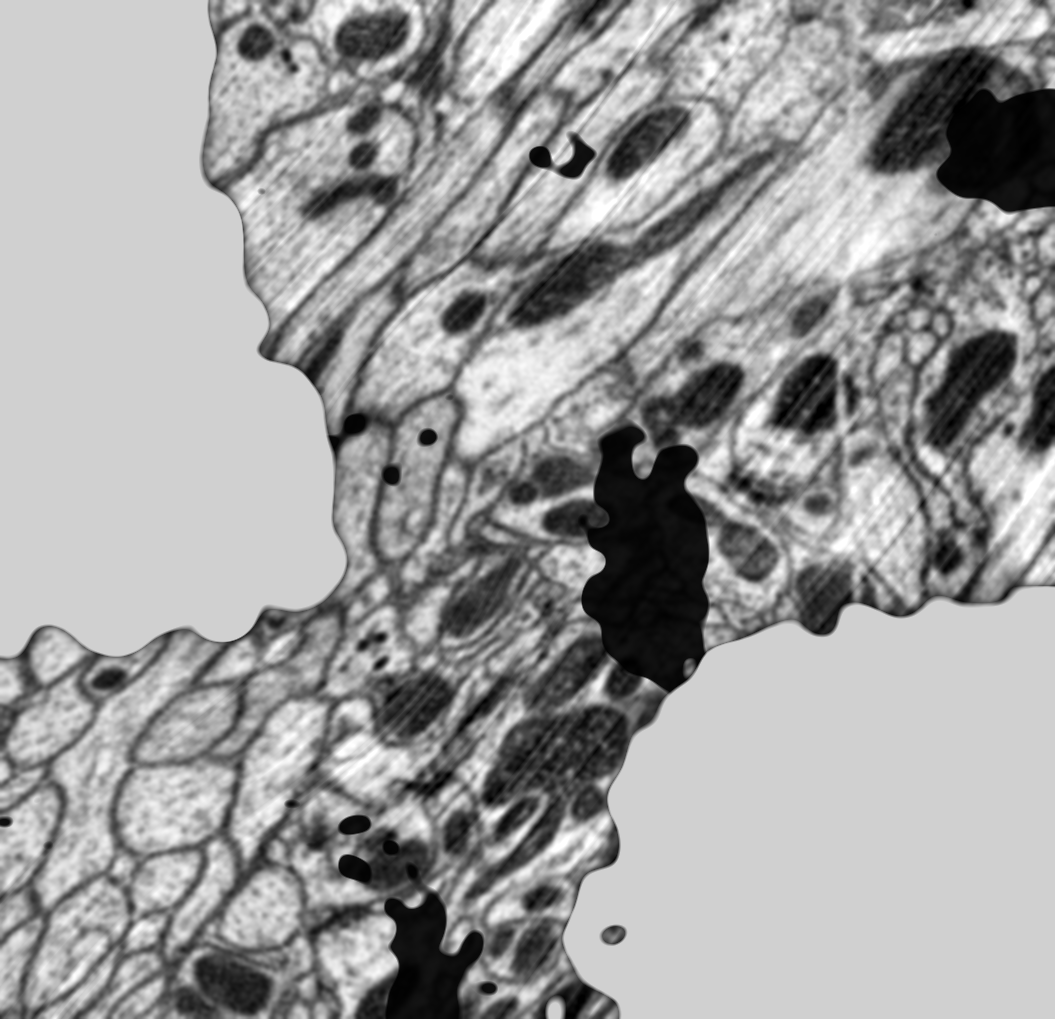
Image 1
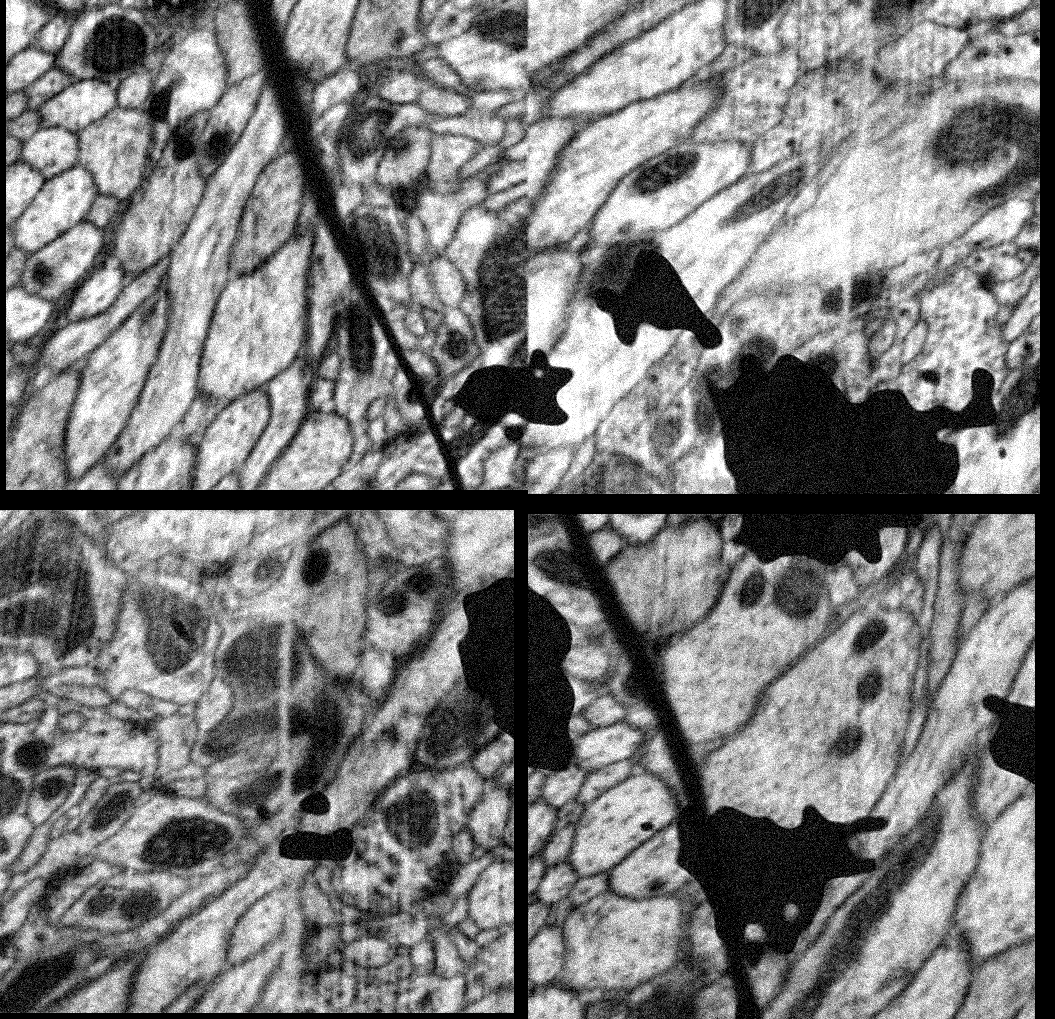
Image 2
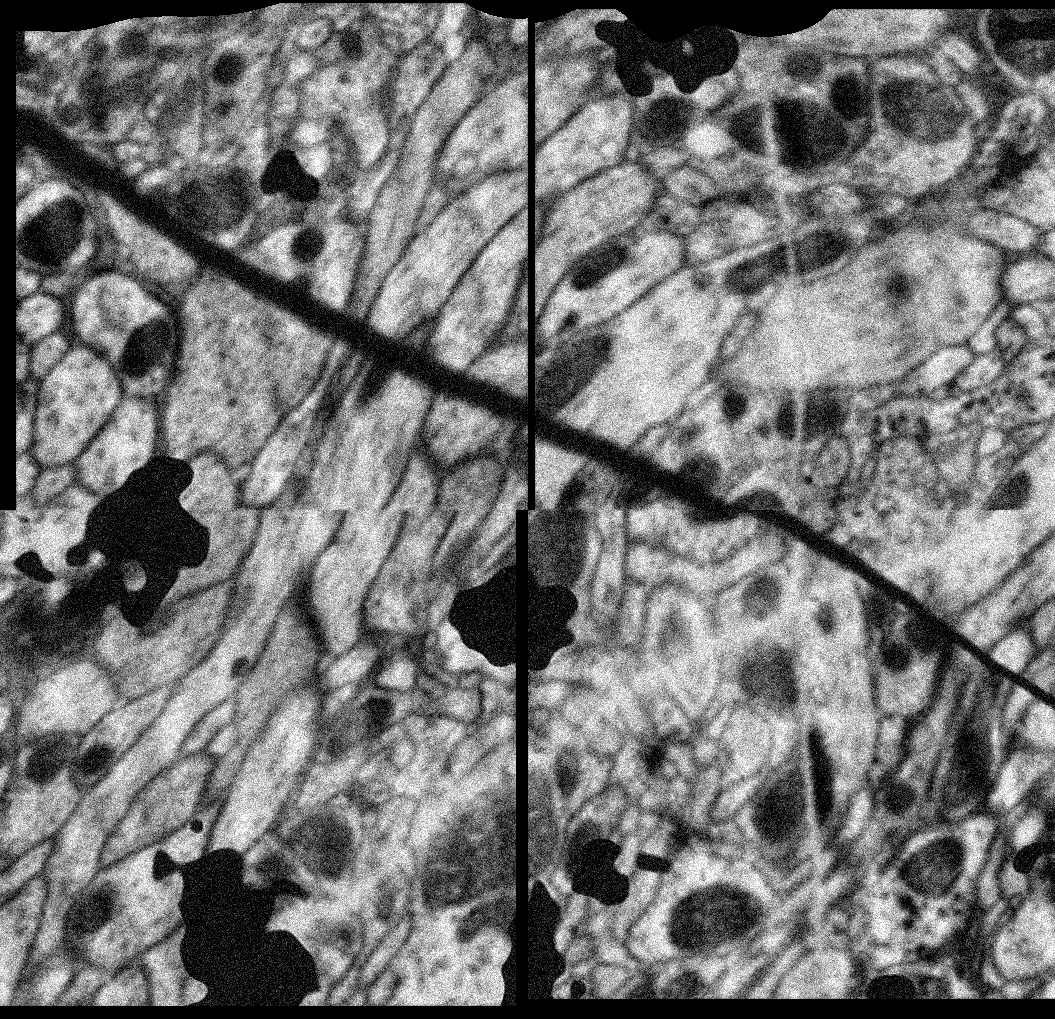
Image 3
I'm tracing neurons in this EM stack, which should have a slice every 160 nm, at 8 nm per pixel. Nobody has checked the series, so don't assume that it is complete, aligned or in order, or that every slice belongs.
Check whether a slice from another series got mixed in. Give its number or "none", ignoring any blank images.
none

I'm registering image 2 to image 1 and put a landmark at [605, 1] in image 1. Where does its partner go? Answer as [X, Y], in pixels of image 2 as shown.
[589, 53]

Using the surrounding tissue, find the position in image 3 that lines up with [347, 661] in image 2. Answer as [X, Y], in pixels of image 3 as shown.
[863, 711]

